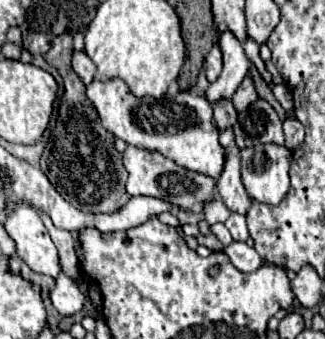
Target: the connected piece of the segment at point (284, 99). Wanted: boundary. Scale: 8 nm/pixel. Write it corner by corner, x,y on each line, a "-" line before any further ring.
276,84
276,86
274,86
274,96
276,96
276,100
282,104
282,108
288,112
288,116
290,116
290,118
296,118
296,116
294,116
292,94
290,94
290,90
288,90
284,84

